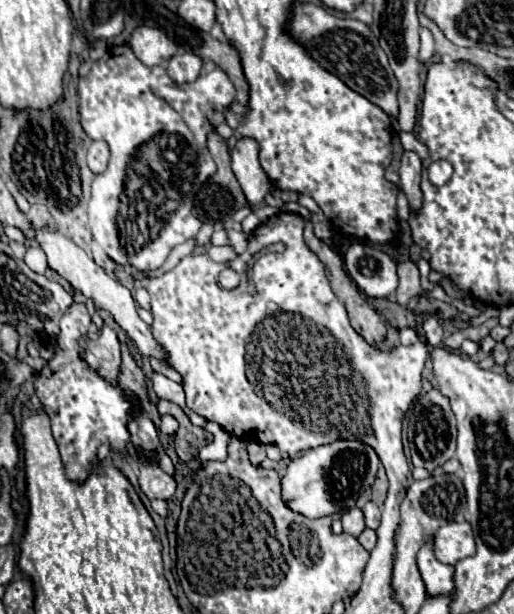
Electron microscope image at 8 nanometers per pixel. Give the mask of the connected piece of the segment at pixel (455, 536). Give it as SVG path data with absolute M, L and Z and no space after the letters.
M463 521L463 523L449 523L437 529L433 539L433 553L437 561L447 565L455 565L459 559L471 557L475 553L471 525Z

